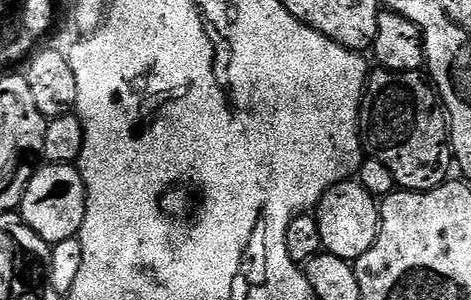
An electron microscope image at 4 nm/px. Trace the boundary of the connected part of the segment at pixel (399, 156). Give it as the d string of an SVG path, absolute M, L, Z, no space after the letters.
M382 69L370 72L363 99L359 102L359 137L364 152L370 158L381 161L381 165L386 165L402 190L432 191L448 178L447 163L443 158L449 155L449 120L434 86L420 72Z

